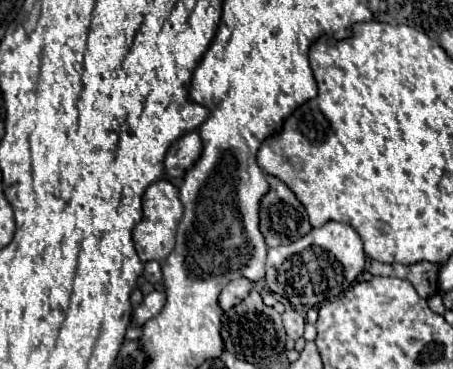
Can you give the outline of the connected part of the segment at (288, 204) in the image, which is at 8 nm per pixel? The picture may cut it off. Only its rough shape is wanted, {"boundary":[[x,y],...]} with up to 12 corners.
{"boundary":[[275,176],[261,200],[267,246],[311,230],[307,210]]}

